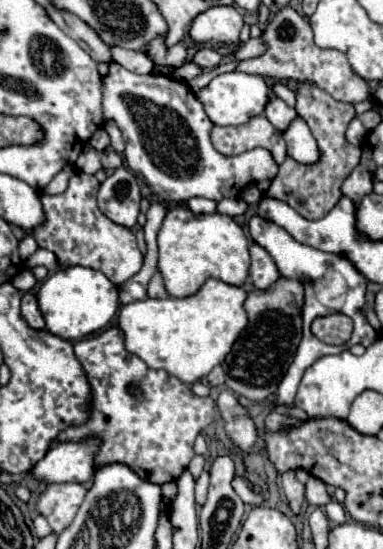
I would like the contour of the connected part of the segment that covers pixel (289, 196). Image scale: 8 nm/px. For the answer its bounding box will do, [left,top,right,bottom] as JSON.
[267,82,361,220]

